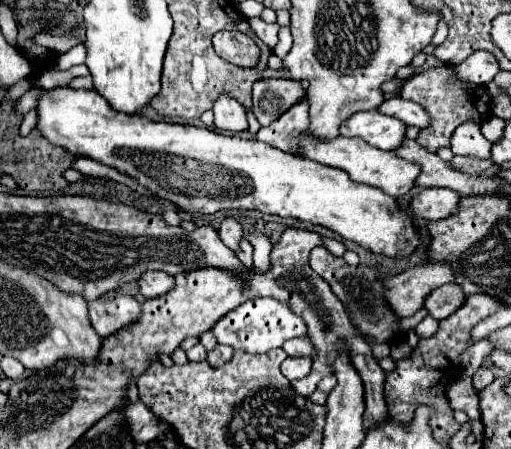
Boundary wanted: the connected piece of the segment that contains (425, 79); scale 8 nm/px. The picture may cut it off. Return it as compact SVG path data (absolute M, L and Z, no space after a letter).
M439 65L439 67L433 67L425 73L419 73L419 75L413 75L411 79L407 79L401 87L401 97L403 99L409 99L409 101L415 101L419 103L429 115L431 115L431 127L429 129L423 129L417 137L417 143L424 149L435 153L442 147L448 147L451 141L451 135L455 131L455 127L459 127L463 121L477 121L477 123L483 123L483 119L487 119L487 111L489 111L489 103L491 103L491 97L487 93L485 87L479 87L479 85L467 85L467 83L449 83L451 75L451 67L449 65Z

